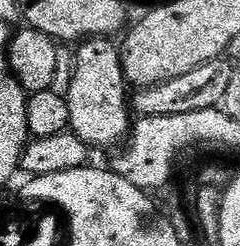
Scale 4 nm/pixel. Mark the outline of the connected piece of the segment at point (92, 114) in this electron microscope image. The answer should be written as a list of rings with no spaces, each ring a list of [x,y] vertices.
[[[90,38],[76,49],[73,62],[71,90],[67,97],[69,101],[69,126],[71,131],[93,150],[109,148],[112,144],[117,143],[120,145],[131,131],[129,100],[125,97],[125,88],[127,89],[125,71],[121,65],[121,53],[118,45],[115,46],[113,43],[114,41],[109,38]]]

